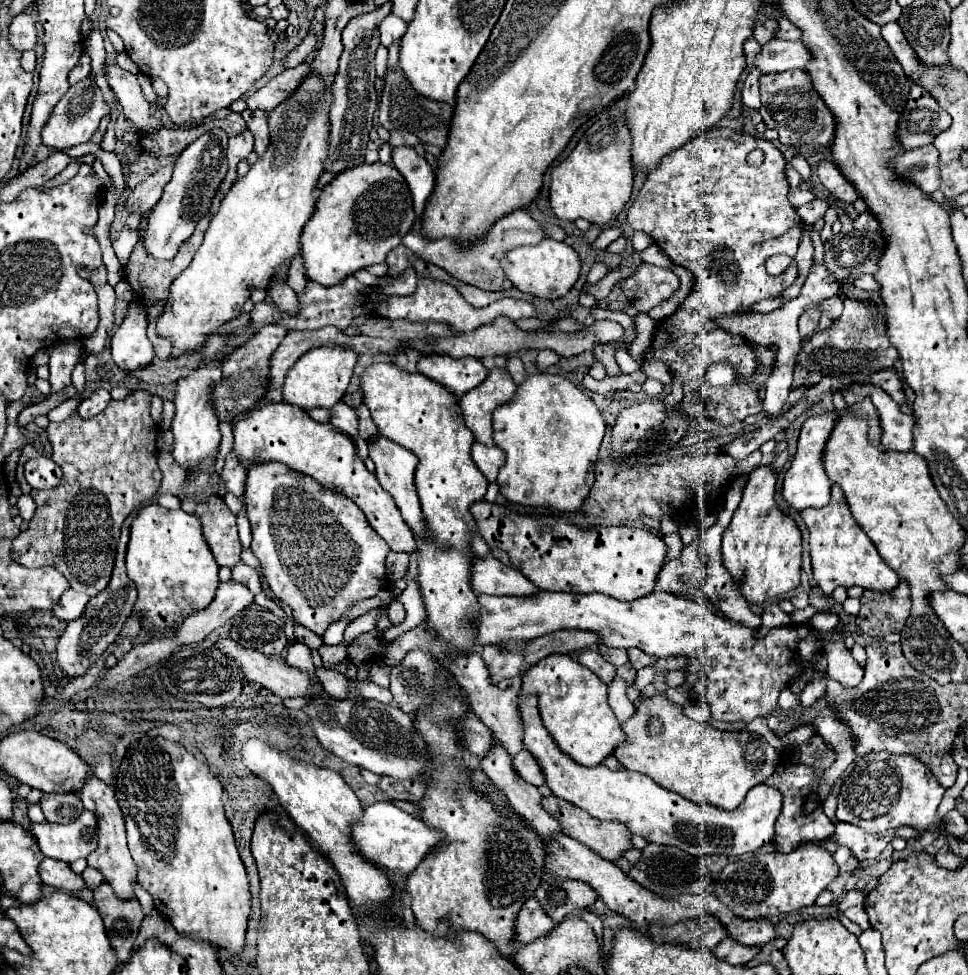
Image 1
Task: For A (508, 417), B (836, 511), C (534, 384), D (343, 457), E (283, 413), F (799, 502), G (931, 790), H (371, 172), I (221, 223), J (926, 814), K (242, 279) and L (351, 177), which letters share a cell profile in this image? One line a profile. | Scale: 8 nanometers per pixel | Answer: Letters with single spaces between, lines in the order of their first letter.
A C
B
D E
F
G J
H L
I K

